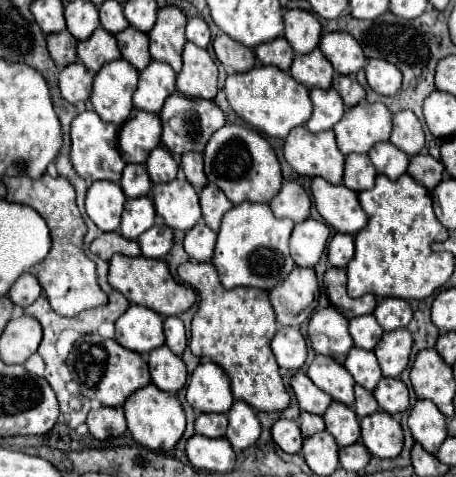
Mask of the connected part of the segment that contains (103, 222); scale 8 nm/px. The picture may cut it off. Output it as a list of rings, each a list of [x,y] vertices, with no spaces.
[[[93,182],[85,200],[89,218],[103,232],[113,232],[119,228],[123,204],[125,204],[125,194],[121,186],[113,182]]]

